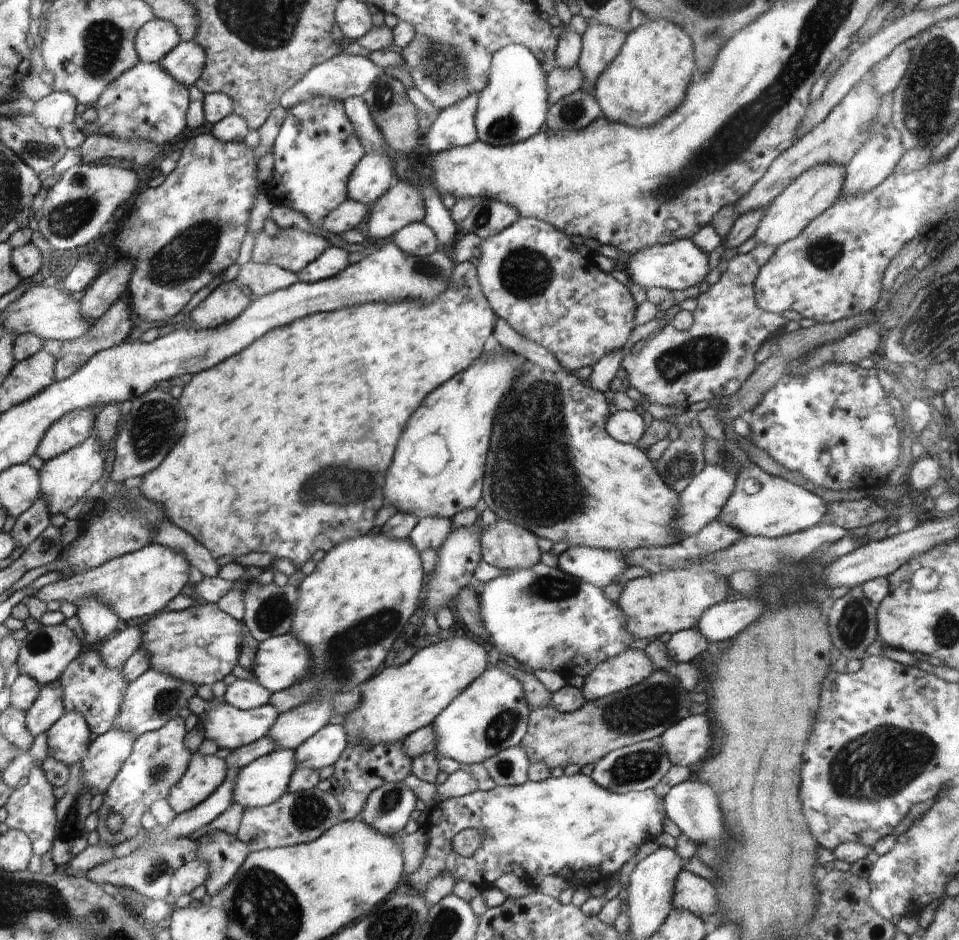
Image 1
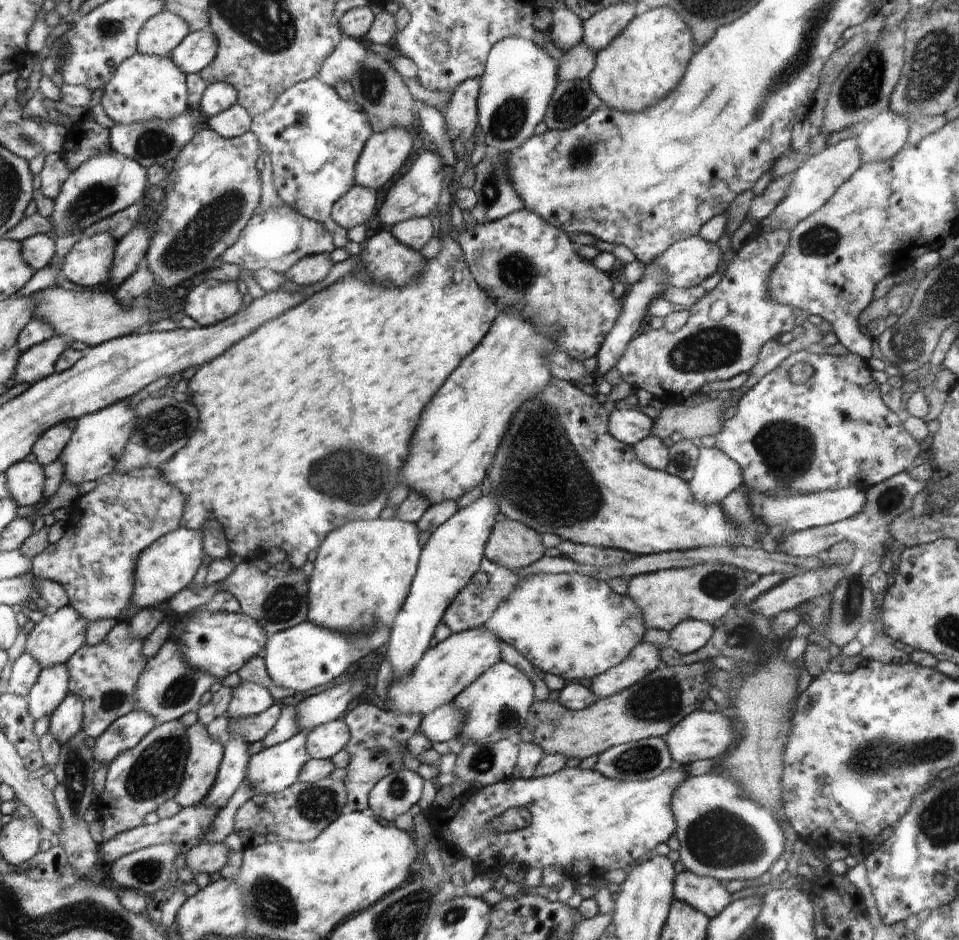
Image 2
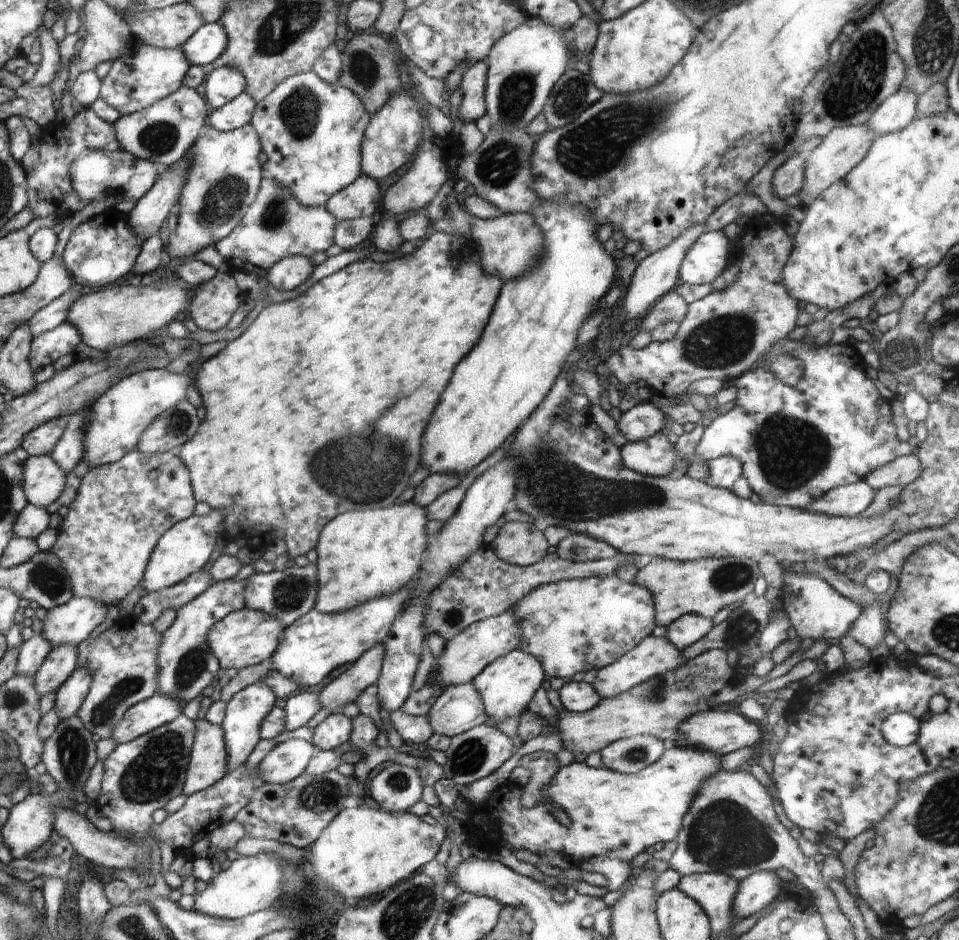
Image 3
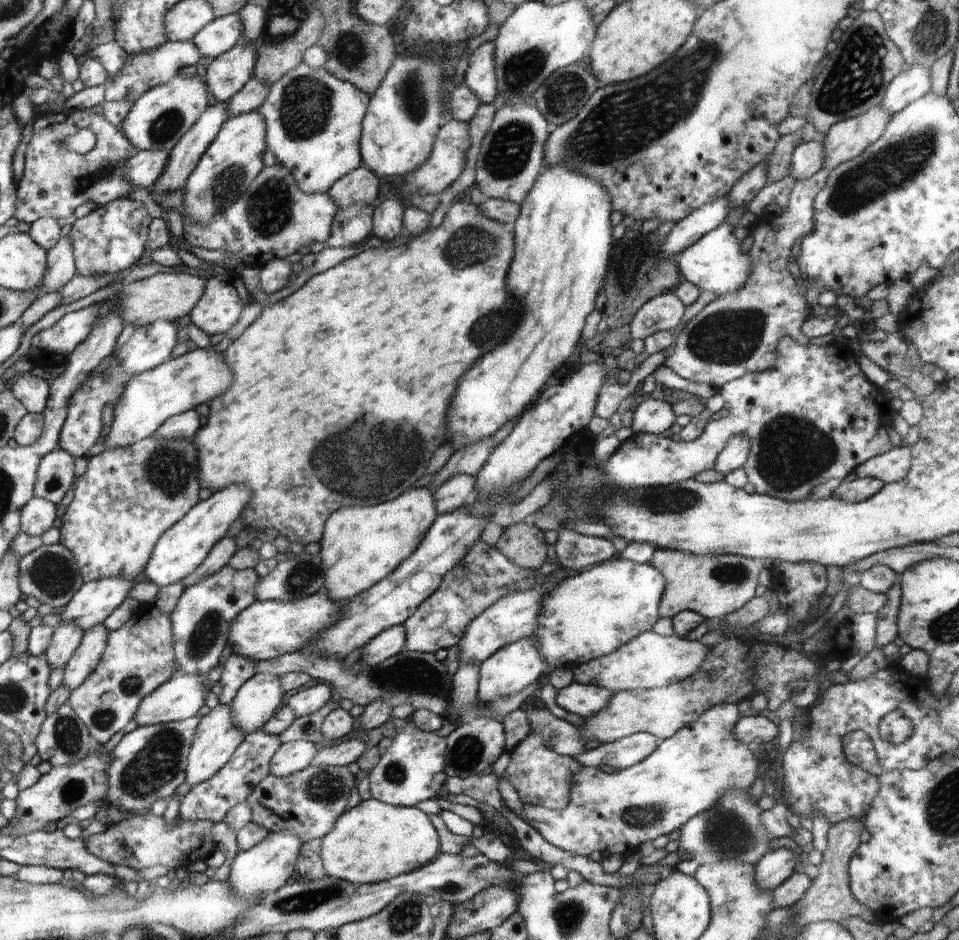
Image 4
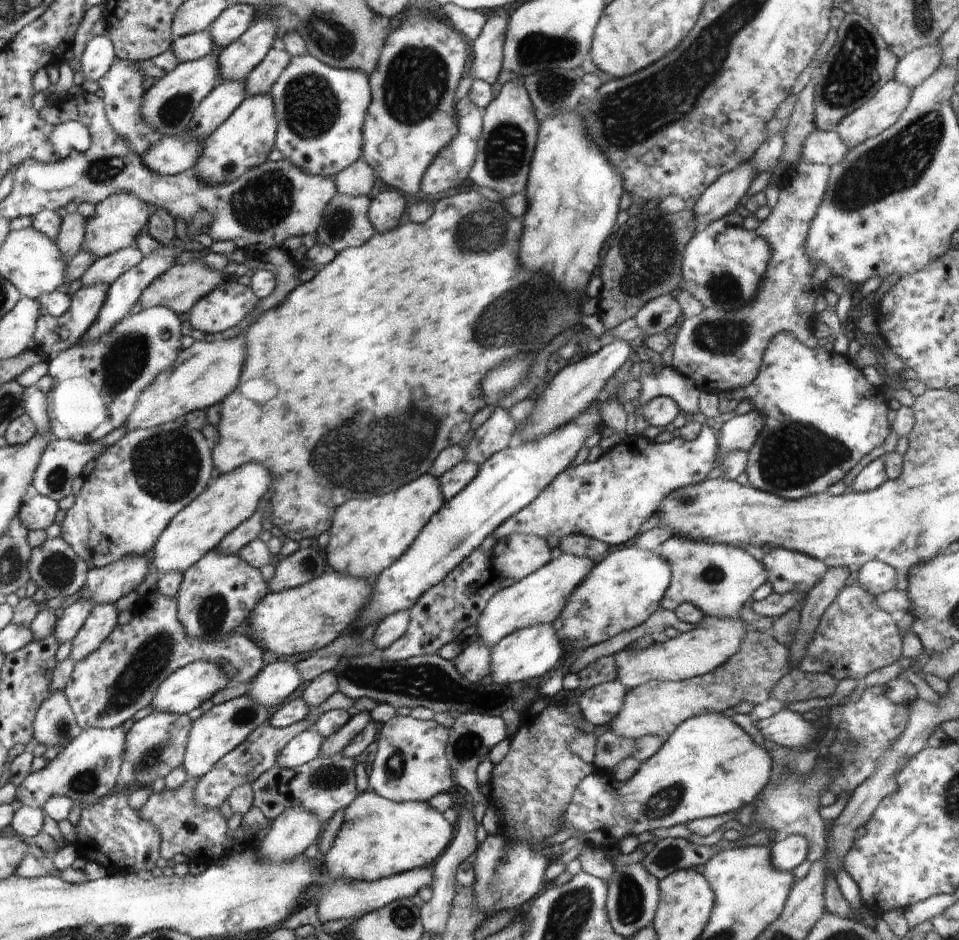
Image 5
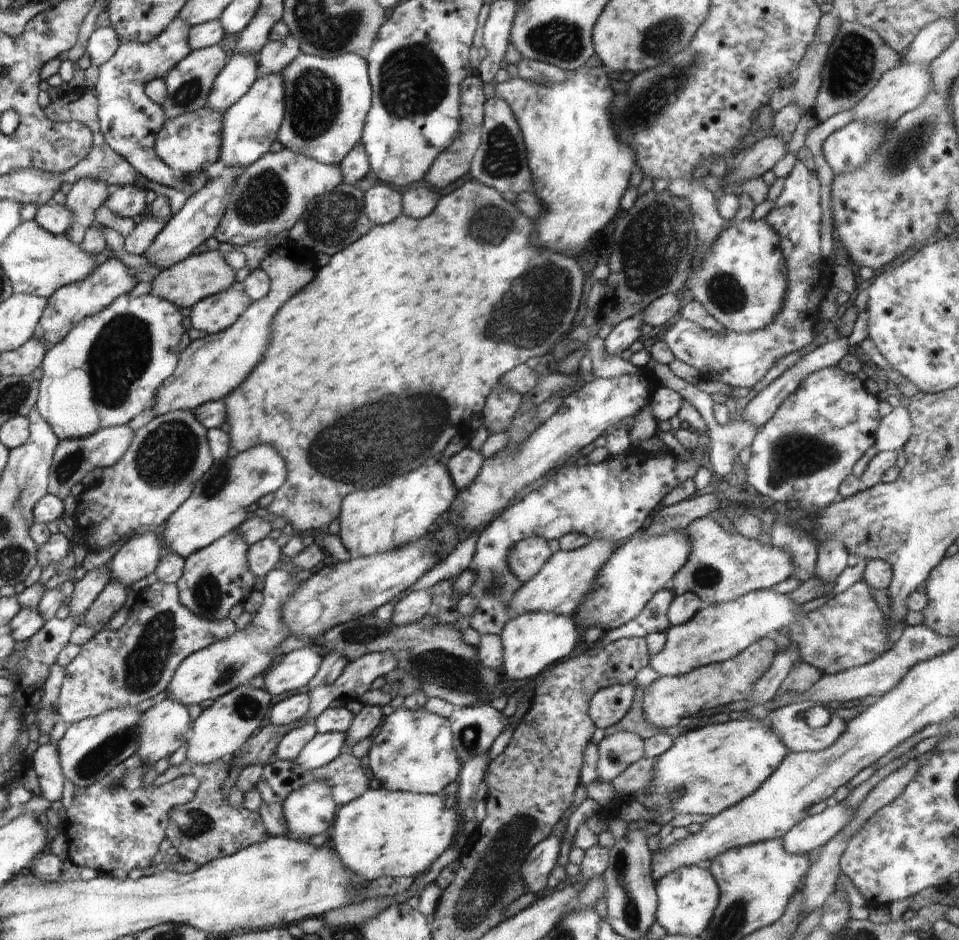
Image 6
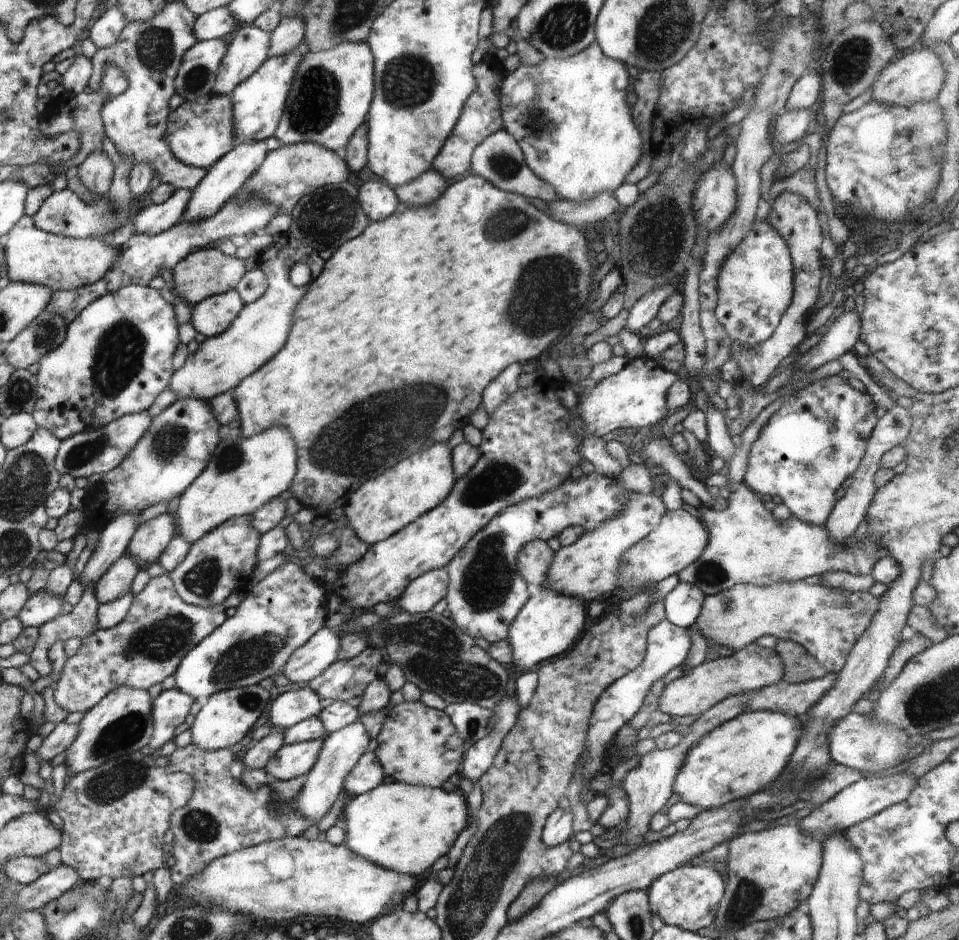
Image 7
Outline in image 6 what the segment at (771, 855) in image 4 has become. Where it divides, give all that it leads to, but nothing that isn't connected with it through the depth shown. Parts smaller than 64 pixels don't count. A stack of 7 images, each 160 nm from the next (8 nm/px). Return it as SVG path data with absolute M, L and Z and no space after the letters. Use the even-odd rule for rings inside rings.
M840 802L835 806L828 806L820 814L814 814L814 816L808 816L804 818L802 822L794 824L793 828L788 830L788 833L783 837L784 848L792 854L809 854L813 852L817 847L823 847L826 842L829 842L836 834L838 834L841 828L844 828L852 814L856 810L851 807L844 807Z

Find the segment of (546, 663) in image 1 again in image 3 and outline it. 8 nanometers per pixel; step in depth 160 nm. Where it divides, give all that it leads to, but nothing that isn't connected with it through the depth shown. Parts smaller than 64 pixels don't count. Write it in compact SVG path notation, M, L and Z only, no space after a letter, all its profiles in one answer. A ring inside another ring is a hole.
M616 575L562 579L541 584L512 608L519 621L519 649L532 655L542 665L546 676L570 680L584 670L598 670L616 662L641 640L652 635L655 608L651 592L640 585L624 582Z

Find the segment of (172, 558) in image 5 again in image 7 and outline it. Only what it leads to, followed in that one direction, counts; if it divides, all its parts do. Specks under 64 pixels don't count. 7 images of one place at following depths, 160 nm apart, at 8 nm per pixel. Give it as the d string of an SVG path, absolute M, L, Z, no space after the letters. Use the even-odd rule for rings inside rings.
M232 428L228 438L214 448L208 466L174 502L177 532L194 544L206 532L232 518L254 515L262 506L290 488L297 472L296 448L284 428L268 428L254 436L242 436L241 428Z

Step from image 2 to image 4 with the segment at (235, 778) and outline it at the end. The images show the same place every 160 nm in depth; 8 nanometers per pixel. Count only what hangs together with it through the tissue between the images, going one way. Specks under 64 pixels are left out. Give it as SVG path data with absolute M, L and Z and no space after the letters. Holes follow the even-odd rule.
M270 672L257 673L238 690L230 704L232 724L244 737L263 729L279 712L284 694L280 677Z

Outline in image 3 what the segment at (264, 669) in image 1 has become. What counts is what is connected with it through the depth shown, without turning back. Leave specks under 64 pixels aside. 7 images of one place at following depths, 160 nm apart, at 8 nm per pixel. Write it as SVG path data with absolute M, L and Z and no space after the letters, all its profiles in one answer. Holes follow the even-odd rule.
M412 580L394 595L372 599L341 613L328 614L312 609L298 617L282 631L278 648L271 659L274 670L293 680L297 688L318 686L332 670L348 662L356 662L364 652L386 640L392 623L402 612L416 583L417 580Z

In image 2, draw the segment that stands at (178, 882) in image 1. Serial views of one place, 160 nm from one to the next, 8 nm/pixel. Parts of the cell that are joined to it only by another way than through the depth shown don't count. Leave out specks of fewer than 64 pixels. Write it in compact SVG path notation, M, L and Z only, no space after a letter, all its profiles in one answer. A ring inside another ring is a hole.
M198 843L186 852L185 867L194 875L216 874L229 859L225 843Z

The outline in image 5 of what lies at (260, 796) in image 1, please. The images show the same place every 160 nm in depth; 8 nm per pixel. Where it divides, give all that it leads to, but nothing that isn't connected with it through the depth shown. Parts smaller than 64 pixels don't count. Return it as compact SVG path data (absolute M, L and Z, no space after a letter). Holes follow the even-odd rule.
M308 729L297 734L280 751L277 763L285 769L293 769L310 762L321 754L325 738L316 730Z

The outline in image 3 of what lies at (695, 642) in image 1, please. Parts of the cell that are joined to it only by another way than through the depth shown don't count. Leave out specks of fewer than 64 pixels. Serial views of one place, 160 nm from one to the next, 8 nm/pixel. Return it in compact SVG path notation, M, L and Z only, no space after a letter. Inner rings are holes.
M685 614L667 626L666 638L679 650L705 637L713 627L711 619L705 616Z

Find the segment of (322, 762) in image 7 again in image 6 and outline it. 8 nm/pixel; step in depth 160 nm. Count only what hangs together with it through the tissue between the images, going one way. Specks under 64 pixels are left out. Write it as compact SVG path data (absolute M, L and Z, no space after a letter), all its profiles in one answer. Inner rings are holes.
M318 775L306 786L294 790L282 804L287 837L295 840L310 840L310 836L325 834L334 823L338 806L332 798L330 786Z

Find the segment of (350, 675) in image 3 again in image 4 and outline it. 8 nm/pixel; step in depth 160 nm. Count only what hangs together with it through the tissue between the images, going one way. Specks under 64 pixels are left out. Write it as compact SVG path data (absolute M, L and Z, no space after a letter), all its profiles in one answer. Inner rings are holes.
M400 624L380 632L362 652L361 660L368 666L376 666L405 649L405 627Z

